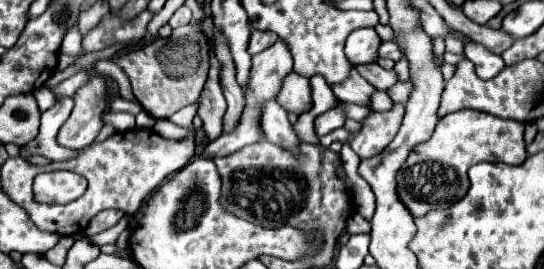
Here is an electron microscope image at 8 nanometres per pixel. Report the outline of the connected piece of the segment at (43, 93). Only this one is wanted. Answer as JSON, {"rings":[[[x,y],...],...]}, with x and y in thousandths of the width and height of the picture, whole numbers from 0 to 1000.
{"rings":[[[86,323],[64,338],[63,361],[75,416],[85,413],[101,387],[101,357]]]}

